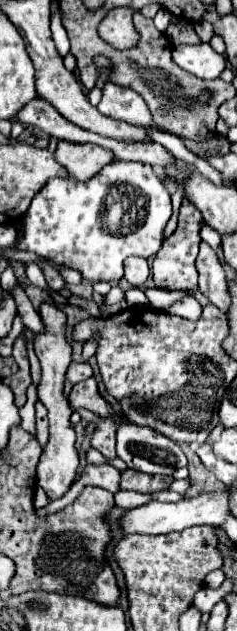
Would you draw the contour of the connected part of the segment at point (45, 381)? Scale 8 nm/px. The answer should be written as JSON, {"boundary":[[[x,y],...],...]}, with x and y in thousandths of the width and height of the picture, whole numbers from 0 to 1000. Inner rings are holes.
{"boundary":[[[181,480],[173,483],[173,506],[190,512],[190,528],[148,531],[148,559],[173,572],[173,588],[181,588],[173,604],[156,610],[156,629],[207,651],[207,699],[181,708],[181,721],[173,721],[165,737],[156,737],[156,765],[165,765],[165,772],[181,772],[198,778],[198,784],[215,791],[249,791],[300,772],[308,756],[316,756],[325,740],[333,740],[333,721],[316,712],[325,689],[291,670],[308,648],[291,645],[291,635],[266,626],[274,588],[300,575],[300,547],[274,534],[274,499],[241,487]]]}

